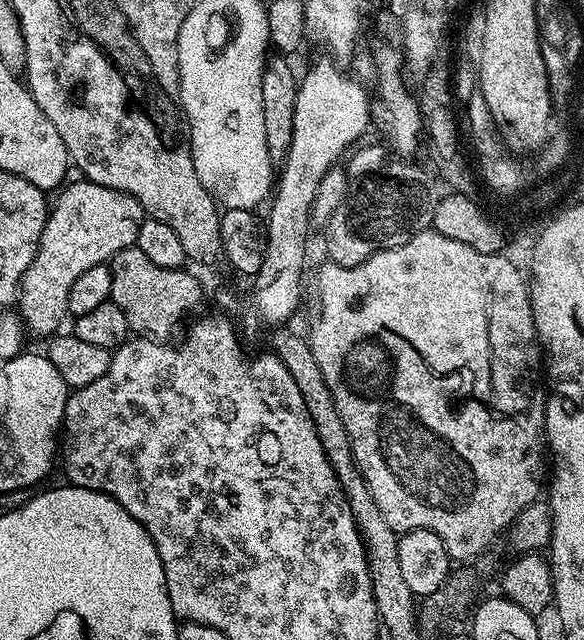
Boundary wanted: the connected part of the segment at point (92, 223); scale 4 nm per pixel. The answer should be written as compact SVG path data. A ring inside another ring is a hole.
M89 181L81 182L71 182L57 192L58 200L55 203L53 200L49 208L36 257L22 278L16 307L25 323L25 330L31 336L50 337L61 328L58 326L62 318L67 318L68 293L76 277L92 269L92 265L109 264L116 253L138 242L144 218L142 206L123 191Z

